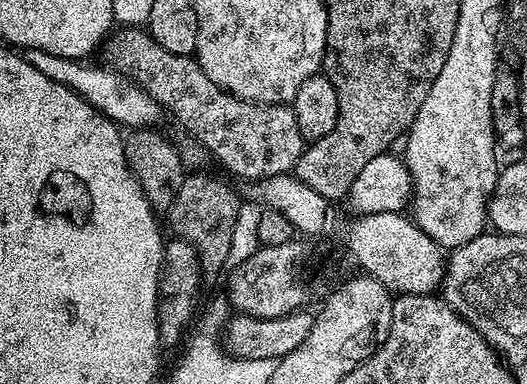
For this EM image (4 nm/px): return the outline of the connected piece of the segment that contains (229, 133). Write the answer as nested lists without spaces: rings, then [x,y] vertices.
[[[123,26],[112,31],[106,41],[105,49],[111,55],[110,63],[116,72],[131,77],[144,91],[148,92],[168,113],[170,111],[195,140],[200,141],[212,157],[215,156],[235,176],[250,182],[260,182],[283,173],[290,173],[301,158],[305,141],[301,130],[297,130],[295,111],[285,104],[254,104],[248,100],[229,94],[221,86],[217,86],[201,70],[198,60],[191,56],[169,54],[165,46],[161,46],[151,37],[150,32],[139,26]]]

